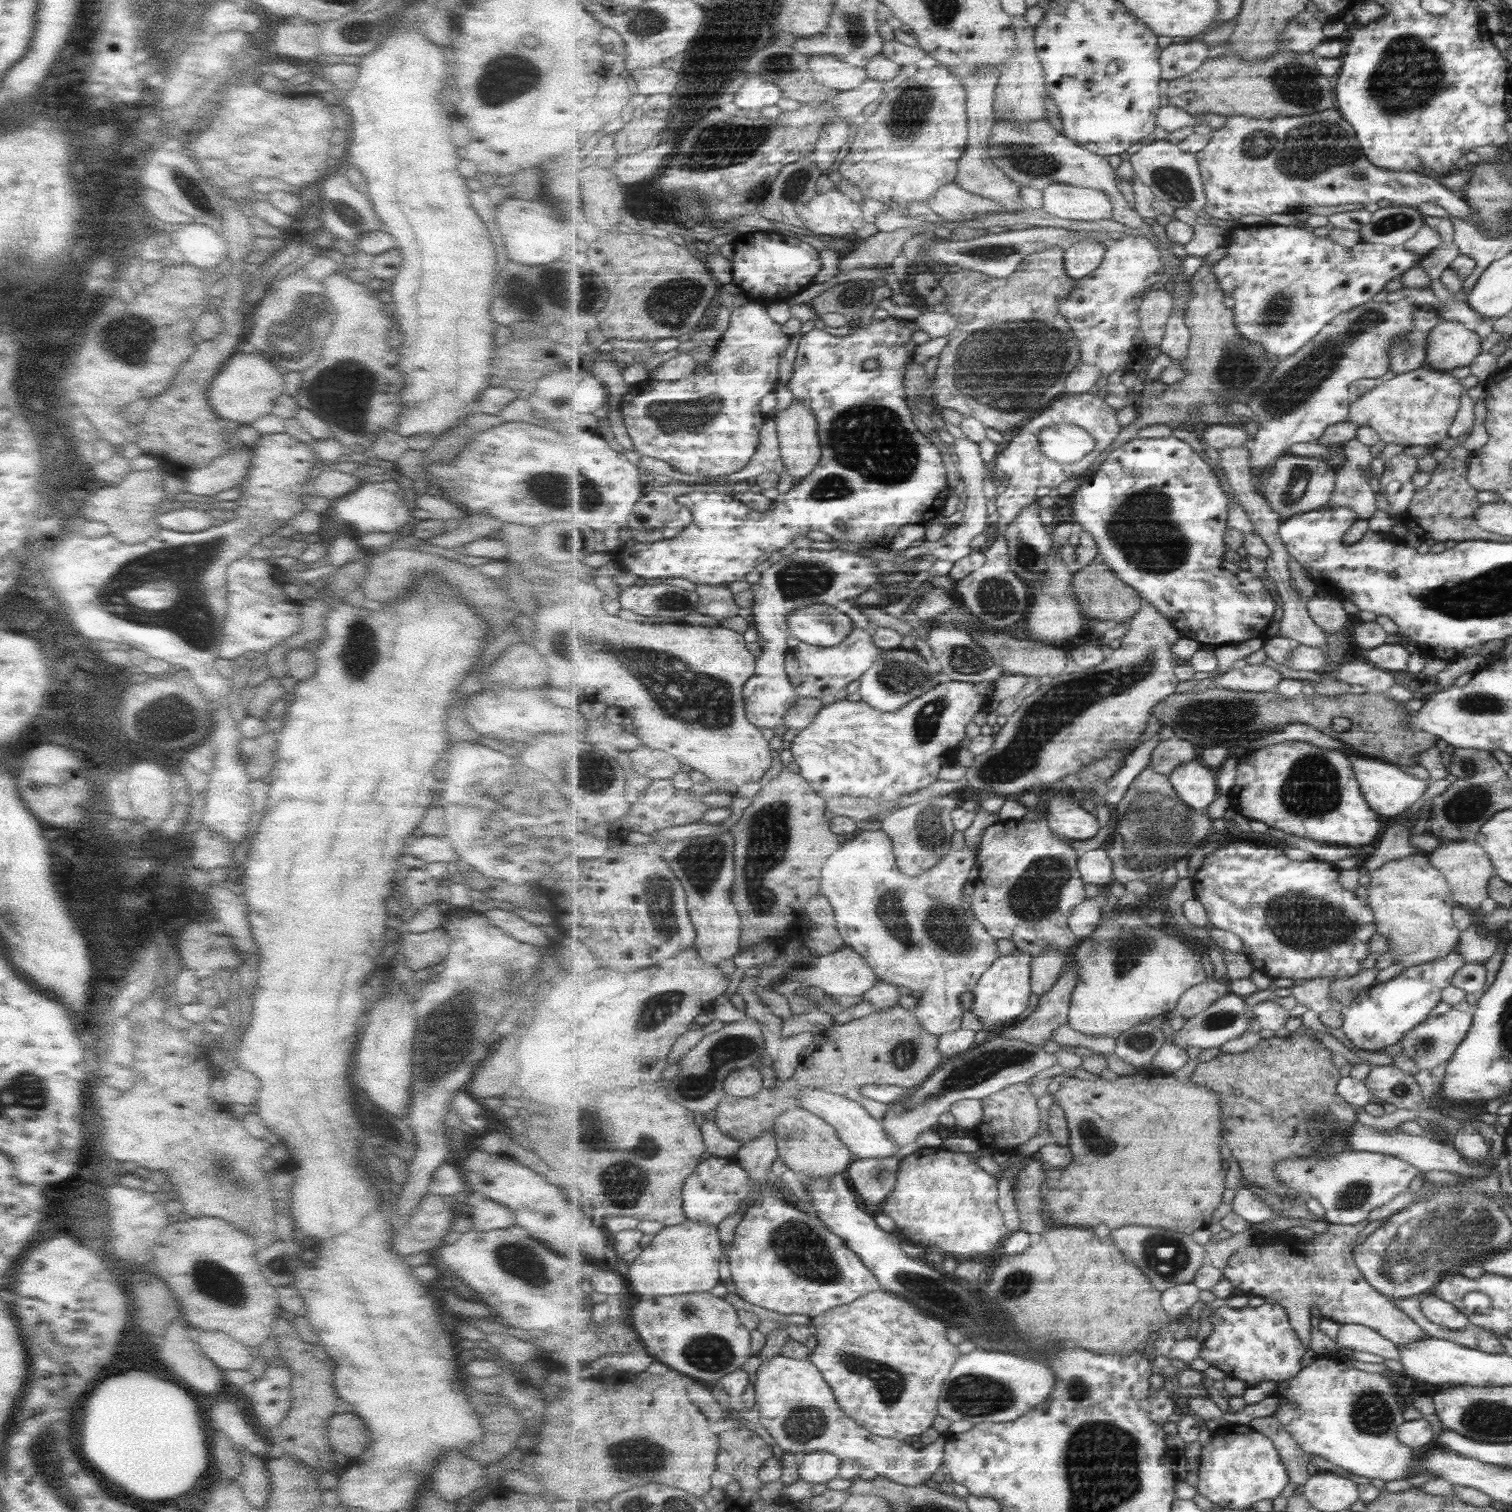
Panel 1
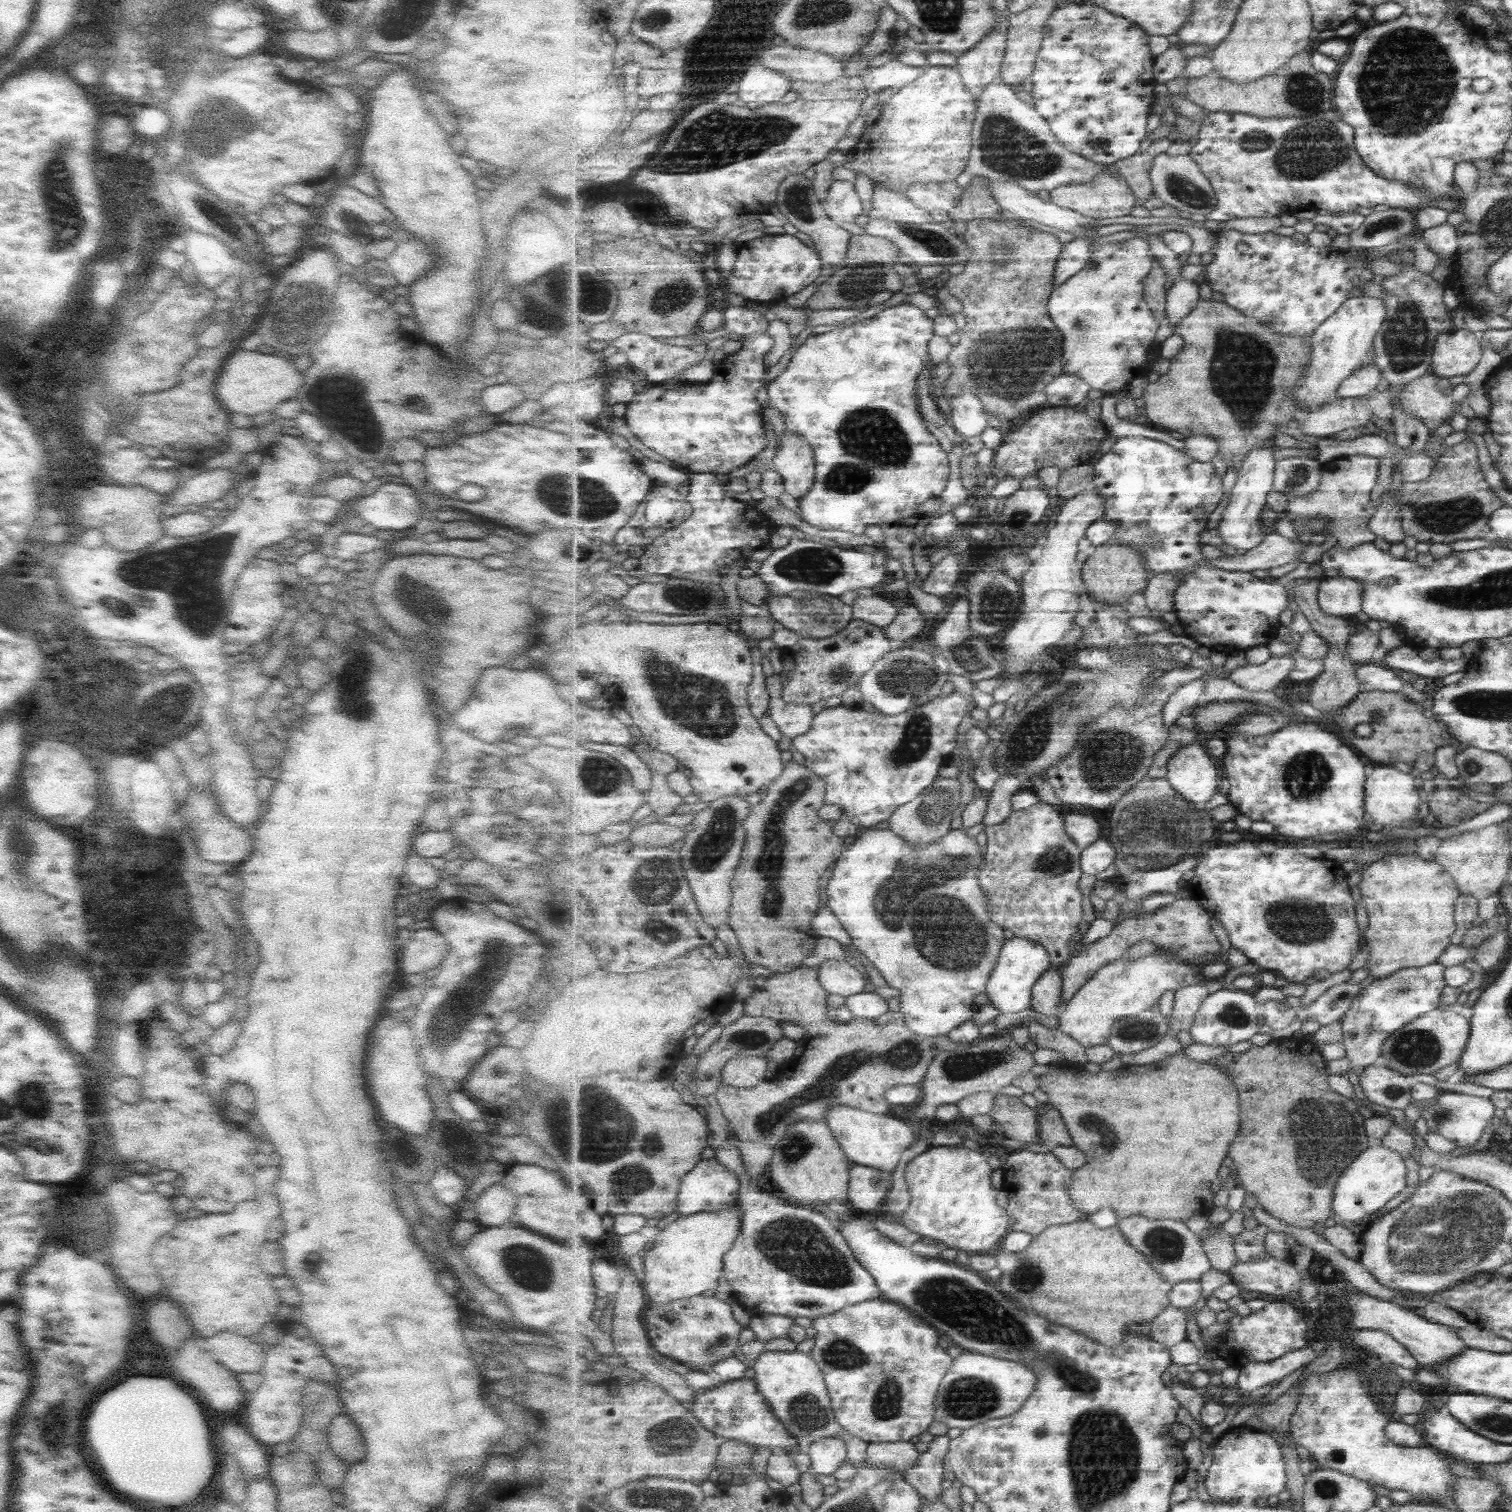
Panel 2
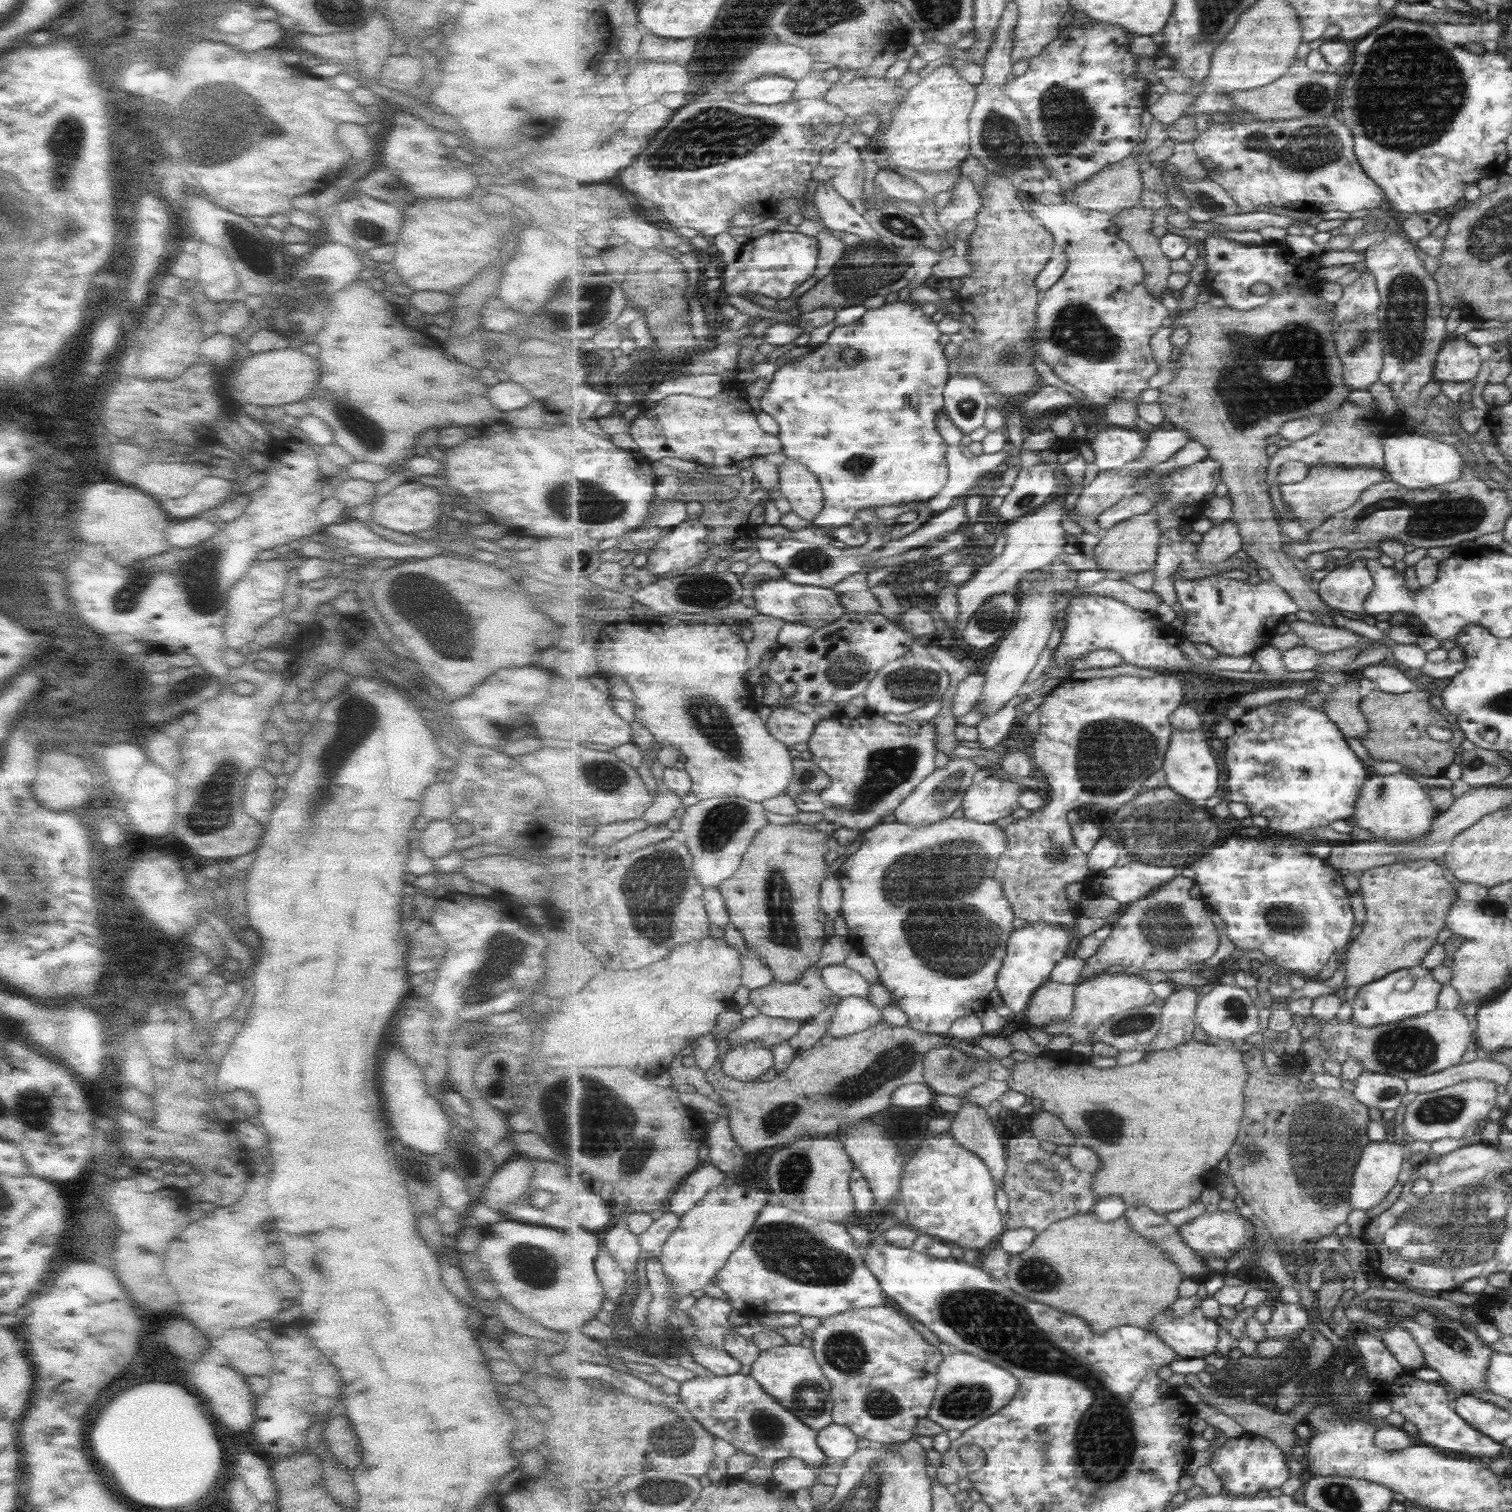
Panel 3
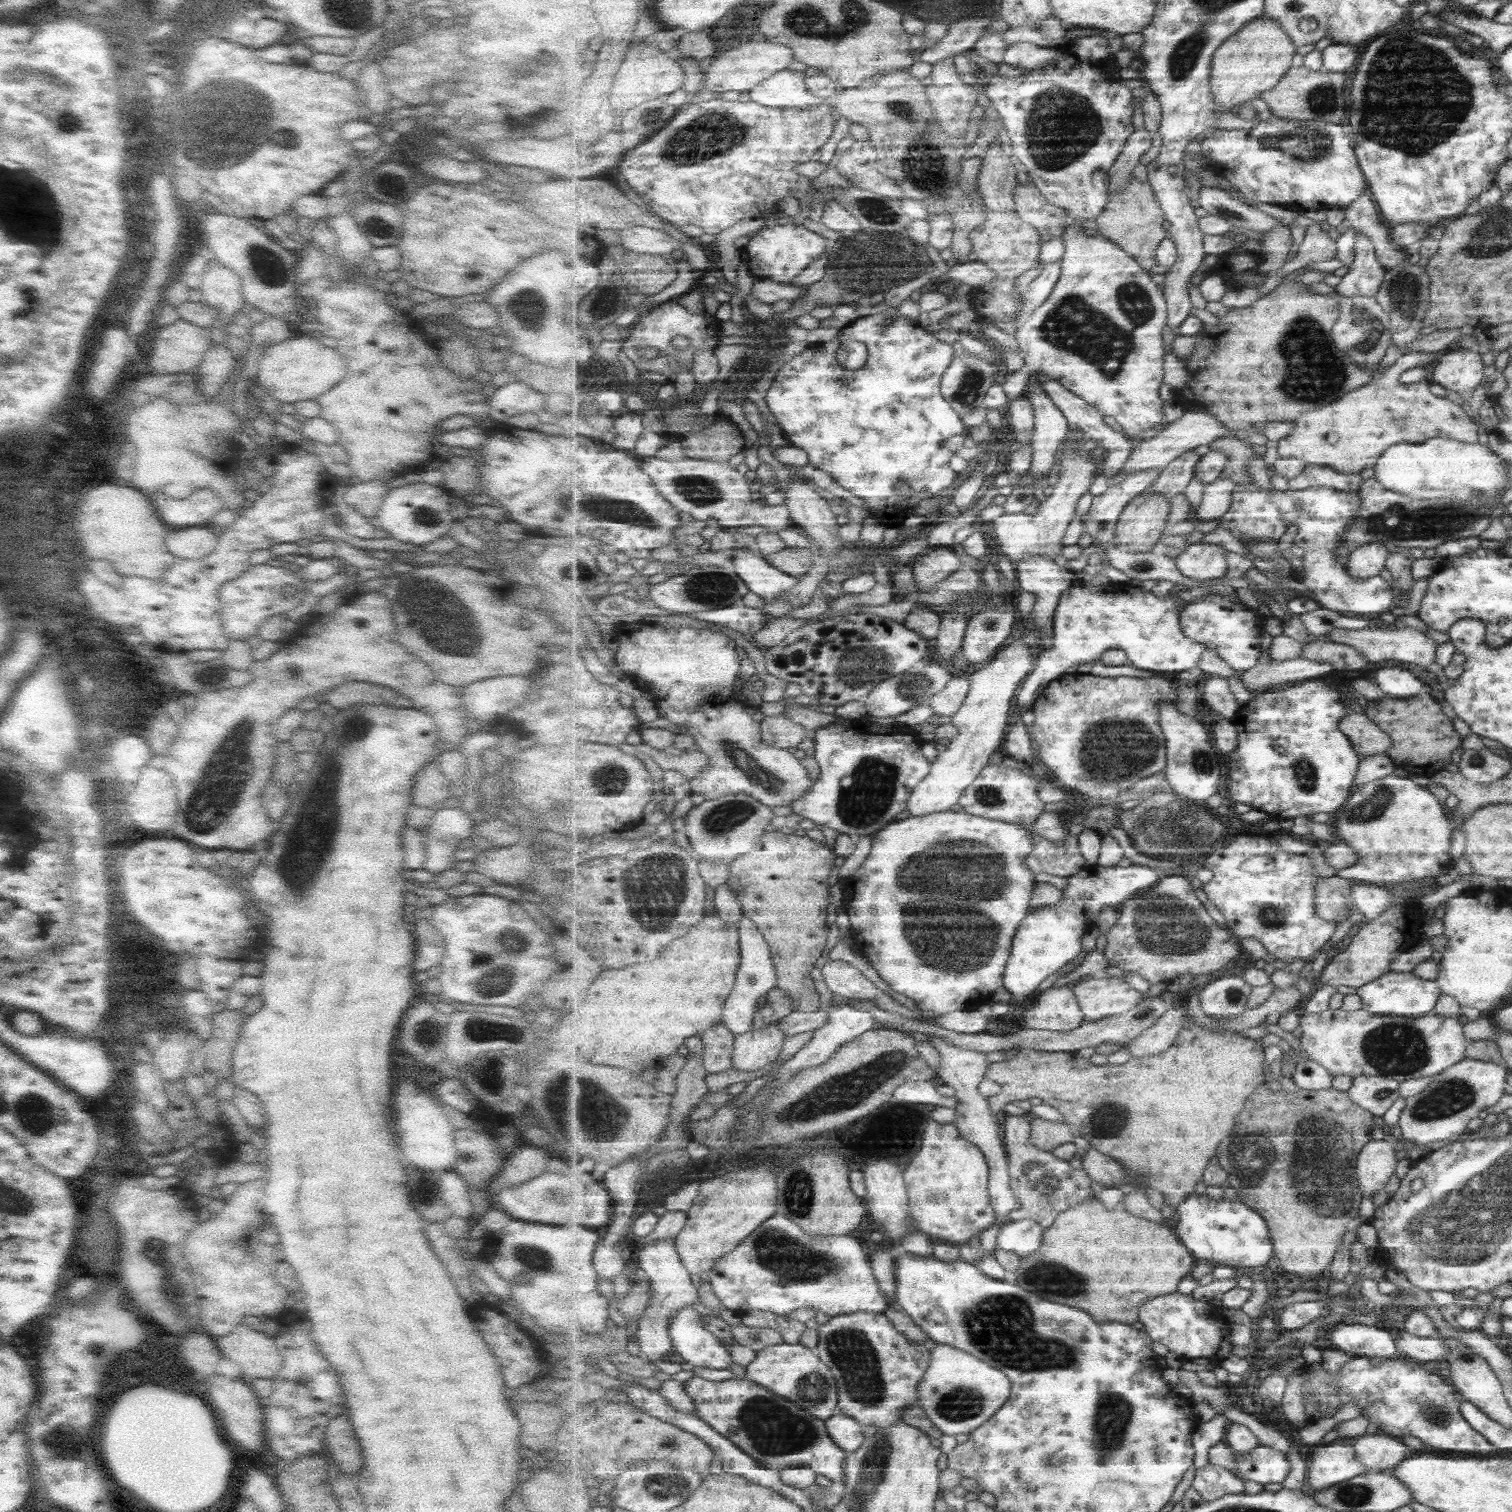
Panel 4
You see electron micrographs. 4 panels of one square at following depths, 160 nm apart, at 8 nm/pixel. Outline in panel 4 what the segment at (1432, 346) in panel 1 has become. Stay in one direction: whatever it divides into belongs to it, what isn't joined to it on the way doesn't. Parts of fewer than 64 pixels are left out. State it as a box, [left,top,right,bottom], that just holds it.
[1429,348,1483,392]

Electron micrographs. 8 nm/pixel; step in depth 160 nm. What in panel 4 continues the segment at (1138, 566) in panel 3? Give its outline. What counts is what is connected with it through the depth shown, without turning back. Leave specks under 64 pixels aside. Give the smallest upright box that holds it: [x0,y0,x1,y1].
[1113,492,1171,554]

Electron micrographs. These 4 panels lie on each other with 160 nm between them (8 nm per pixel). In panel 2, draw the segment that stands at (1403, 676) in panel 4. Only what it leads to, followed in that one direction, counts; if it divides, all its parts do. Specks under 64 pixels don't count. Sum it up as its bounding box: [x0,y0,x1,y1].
[1357,661,1407,693]

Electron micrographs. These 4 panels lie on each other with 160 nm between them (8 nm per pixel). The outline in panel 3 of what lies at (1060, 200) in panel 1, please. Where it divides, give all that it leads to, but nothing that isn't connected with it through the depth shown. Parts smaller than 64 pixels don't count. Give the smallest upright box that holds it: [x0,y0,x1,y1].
[1063,142,1145,216]

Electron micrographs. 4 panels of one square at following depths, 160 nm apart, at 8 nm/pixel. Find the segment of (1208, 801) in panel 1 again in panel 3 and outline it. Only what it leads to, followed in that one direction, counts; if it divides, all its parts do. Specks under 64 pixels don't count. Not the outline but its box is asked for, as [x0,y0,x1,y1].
[1163,729,1221,800]

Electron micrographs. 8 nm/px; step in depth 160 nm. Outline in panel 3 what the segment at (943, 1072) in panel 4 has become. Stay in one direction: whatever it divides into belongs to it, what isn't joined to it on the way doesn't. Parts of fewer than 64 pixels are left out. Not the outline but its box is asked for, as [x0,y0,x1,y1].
[950,1094,1008,1189]

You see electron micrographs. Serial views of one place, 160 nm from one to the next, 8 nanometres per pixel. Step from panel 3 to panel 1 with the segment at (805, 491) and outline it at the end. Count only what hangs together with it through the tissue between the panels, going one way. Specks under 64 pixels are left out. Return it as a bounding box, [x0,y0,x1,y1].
[775,400,822,485]

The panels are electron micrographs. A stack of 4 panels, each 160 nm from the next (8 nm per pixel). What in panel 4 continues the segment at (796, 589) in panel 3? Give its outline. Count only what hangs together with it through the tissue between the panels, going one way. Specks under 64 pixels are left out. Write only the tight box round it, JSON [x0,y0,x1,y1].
[731,547,799,603]

